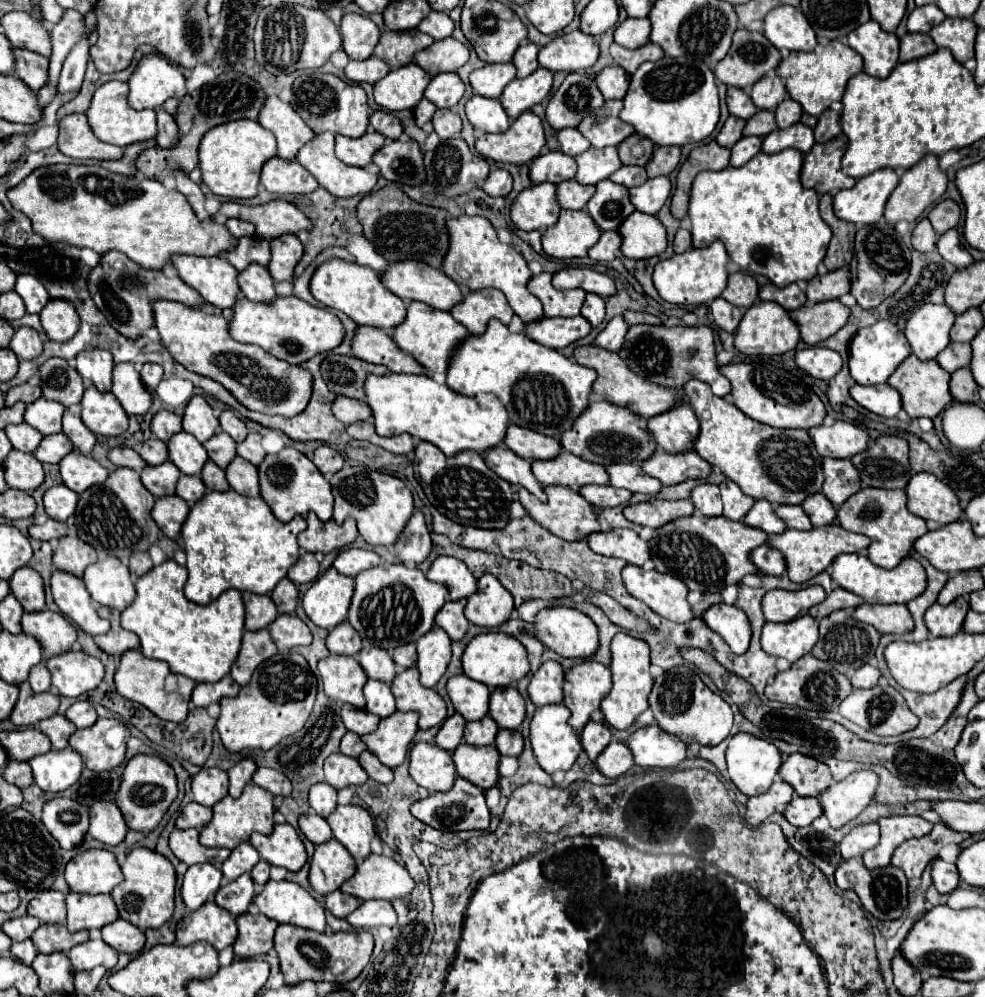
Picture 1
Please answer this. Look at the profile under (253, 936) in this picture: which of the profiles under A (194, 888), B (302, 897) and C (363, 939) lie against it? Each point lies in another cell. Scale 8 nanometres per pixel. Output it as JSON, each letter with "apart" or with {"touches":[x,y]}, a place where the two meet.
{"A":"apart","B":{"touches":[269,917]},"C":{"touches":[274,935]}}

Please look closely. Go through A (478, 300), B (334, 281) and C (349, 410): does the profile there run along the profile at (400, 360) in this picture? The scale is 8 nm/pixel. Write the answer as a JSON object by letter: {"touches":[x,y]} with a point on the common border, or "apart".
{"A":"apart","B":{"touches":[374,326]},"C":"apart"}

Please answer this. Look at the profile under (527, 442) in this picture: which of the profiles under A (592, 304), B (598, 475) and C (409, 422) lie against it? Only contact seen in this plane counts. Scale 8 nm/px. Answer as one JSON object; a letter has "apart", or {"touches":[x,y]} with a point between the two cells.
{"A":"apart","B":{"touches":[547,458]},"C":{"touches":[505,435]}}

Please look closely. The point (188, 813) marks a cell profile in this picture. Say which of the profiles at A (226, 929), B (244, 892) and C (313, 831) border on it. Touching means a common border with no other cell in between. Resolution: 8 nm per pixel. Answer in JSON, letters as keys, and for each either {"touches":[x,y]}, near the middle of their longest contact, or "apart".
{"A":"apart","B":"apart","C":"apart"}

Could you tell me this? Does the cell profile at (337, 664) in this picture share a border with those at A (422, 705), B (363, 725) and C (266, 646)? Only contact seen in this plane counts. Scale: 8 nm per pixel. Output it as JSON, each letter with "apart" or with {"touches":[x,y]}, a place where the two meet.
{"A":"apart","B":{"touches":[353,705]},"C":"apart"}

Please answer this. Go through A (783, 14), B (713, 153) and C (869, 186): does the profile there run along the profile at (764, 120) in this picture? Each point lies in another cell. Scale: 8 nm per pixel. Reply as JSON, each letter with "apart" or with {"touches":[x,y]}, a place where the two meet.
{"A":"apart","B":"apart","C":"apart"}

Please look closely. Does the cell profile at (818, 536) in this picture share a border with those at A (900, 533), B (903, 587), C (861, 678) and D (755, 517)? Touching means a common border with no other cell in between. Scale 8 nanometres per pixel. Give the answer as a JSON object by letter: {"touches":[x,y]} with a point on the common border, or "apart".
{"A":{"touches":[856,532]},"B":{"touches":[846,552]},"C":"apart","D":{"touches":[777,533]}}

